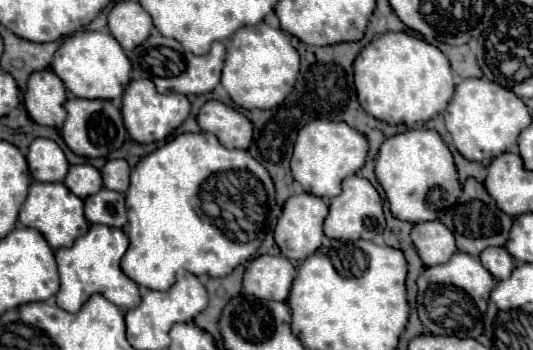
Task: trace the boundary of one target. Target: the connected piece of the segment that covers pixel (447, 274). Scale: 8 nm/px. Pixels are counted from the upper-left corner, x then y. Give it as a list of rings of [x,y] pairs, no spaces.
[[[457,251],[447,263],[443,263],[439,267],[427,267],[421,273],[421,277],[417,279],[419,293],[423,293],[433,283],[459,287],[467,295],[471,295],[475,303],[485,305],[489,301],[489,293],[491,293],[491,289],[495,285],[495,279],[481,265],[479,259]]]

